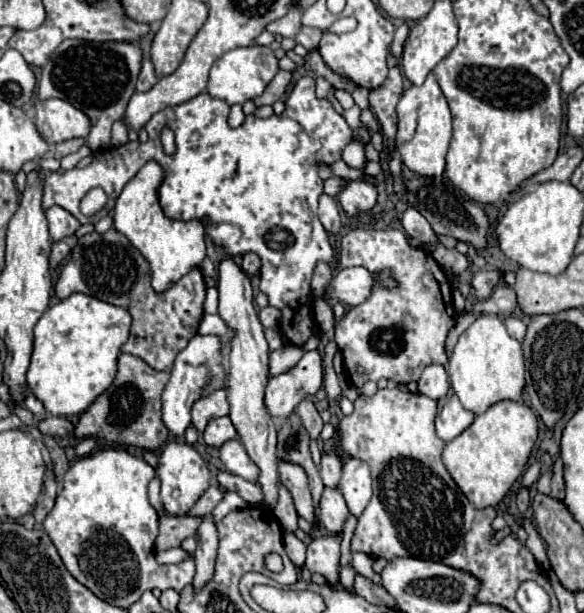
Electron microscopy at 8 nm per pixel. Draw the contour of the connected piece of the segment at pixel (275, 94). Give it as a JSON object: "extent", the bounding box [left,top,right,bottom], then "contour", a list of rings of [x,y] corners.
{"extent":[253,71,291,107],"contour":[[[279,71],[279,73],[275,75],[275,79],[267,85],[265,93],[263,93],[261,97],[255,97],[253,103],[255,103],[257,107],[261,107],[261,105],[273,105],[275,101],[279,101],[279,99],[285,97],[289,83],[291,83],[291,73]]]}

